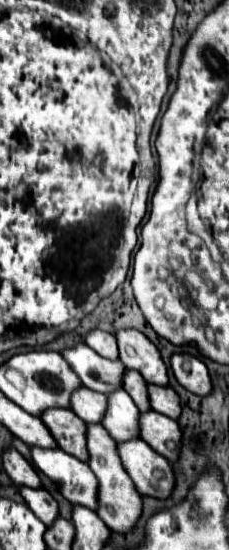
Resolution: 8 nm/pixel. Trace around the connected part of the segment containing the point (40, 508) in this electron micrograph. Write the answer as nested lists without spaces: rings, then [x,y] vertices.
[[[20,487],[20,493],[26,499],[28,507],[34,511],[34,515],[40,521],[44,521],[44,525],[50,525],[50,521],[54,521],[58,517],[58,503],[46,489]]]

